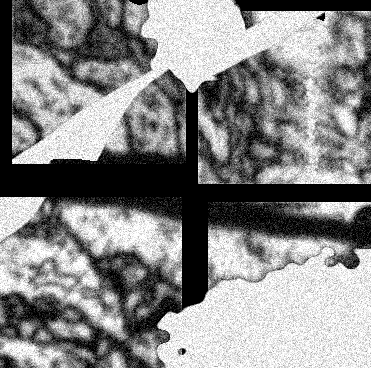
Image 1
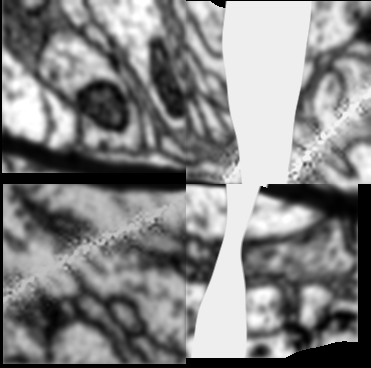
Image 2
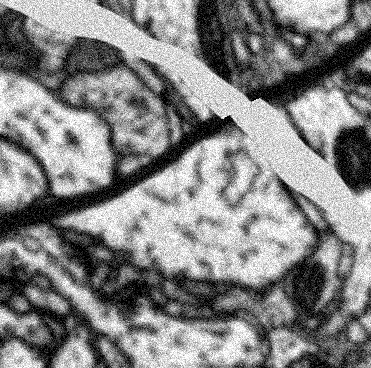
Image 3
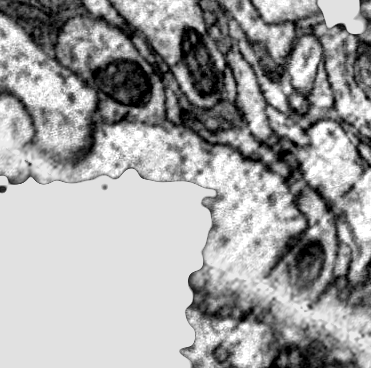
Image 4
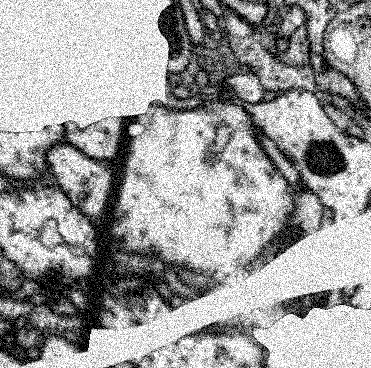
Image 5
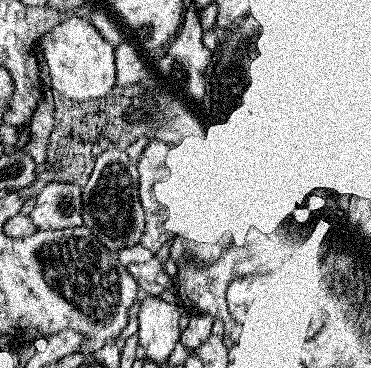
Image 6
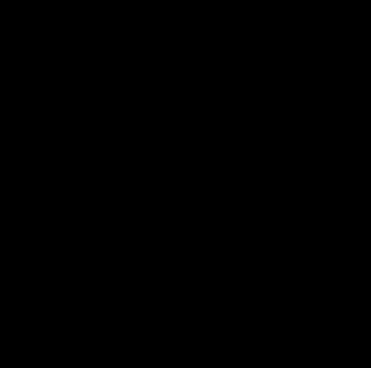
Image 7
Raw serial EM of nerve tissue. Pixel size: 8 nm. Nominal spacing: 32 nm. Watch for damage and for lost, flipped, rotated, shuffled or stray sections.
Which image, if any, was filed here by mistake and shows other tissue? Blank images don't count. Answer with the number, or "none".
6

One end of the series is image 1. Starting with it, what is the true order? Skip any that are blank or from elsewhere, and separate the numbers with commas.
1, 3, 5, 2, 4

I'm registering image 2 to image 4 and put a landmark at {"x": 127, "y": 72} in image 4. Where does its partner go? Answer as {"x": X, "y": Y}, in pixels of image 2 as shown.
{"x": 107, "y": 92}

